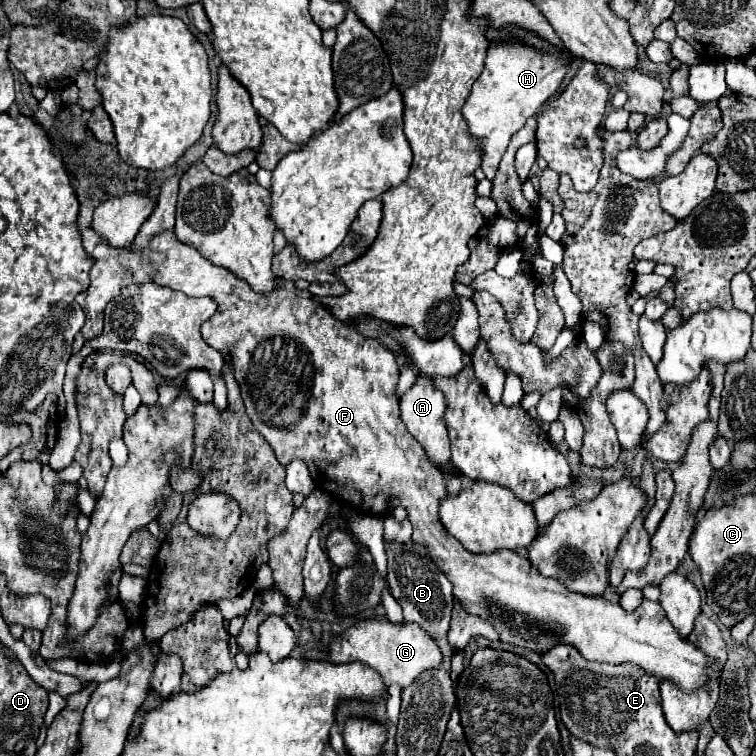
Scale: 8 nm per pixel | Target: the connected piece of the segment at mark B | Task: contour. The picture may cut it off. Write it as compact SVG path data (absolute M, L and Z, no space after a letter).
M412 541L404 545L392 545L388 551L388 583L392 589L392 595L404 609L404 621L414 621L434 641L446 643L448 623L450 623L450 611L452 611L452 583L448 577L436 567L436 563L430 559L428 551L422 545L416 545Z

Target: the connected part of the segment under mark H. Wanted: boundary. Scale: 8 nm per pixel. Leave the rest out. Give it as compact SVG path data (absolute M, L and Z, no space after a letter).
M516 39L492 43L484 61L484 71L476 79L462 109L464 119L468 119L470 133L486 135L482 157L482 171L486 173L486 179L494 179L512 135L526 123L528 117L536 117L540 107L556 95L566 73L570 71L570 61L572 59L566 55L556 55L550 51L546 53Z

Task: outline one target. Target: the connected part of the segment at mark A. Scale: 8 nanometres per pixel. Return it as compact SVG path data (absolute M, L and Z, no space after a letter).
M420 377L400 399L400 417L406 425L406 429L426 449L428 459L432 459L432 463L436 463L436 465L444 465L450 461L450 441L446 435L444 411L446 411L446 399L444 399L442 391L438 391L434 387L430 377Z

